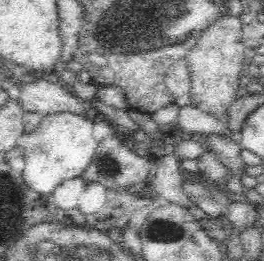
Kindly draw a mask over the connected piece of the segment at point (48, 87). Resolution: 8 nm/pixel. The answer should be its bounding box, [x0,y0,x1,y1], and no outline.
[16,79,89,114]

